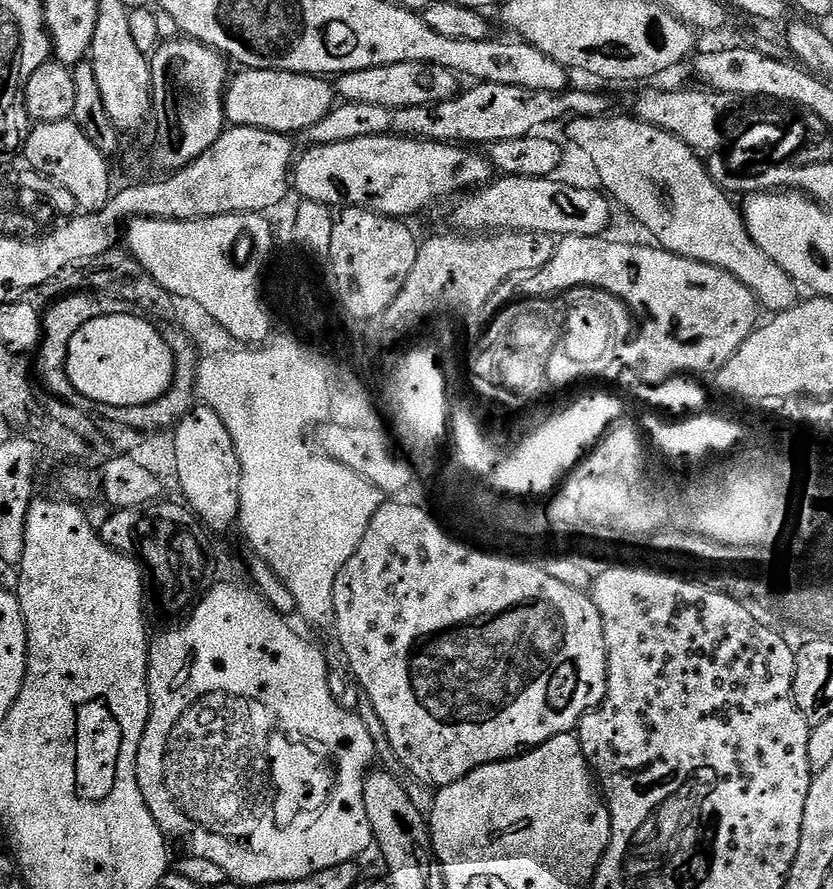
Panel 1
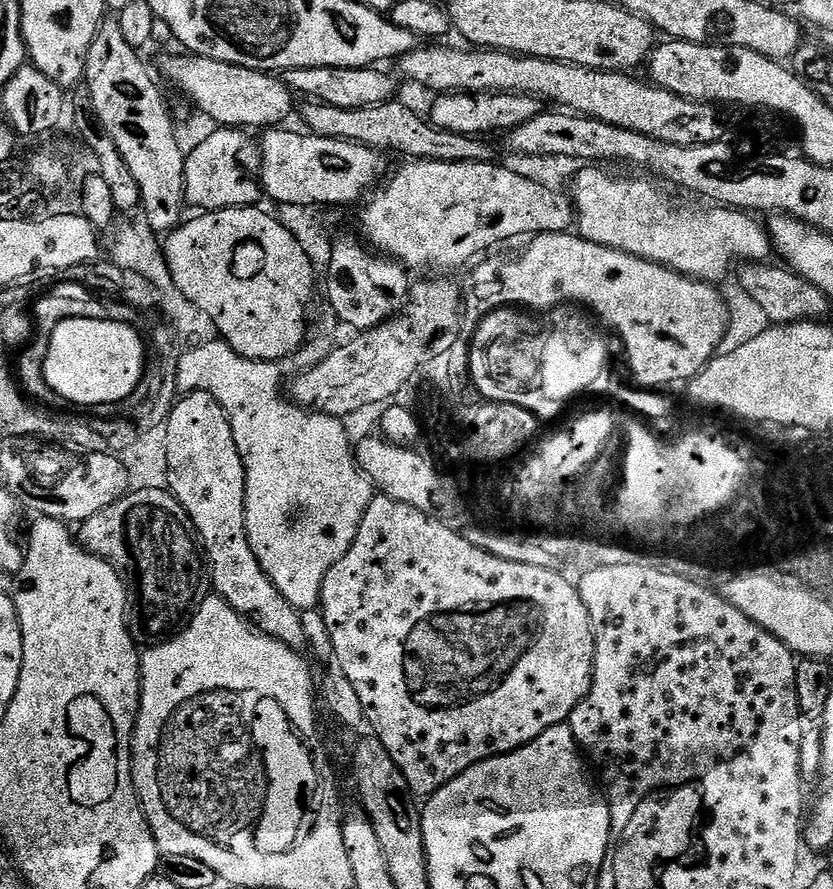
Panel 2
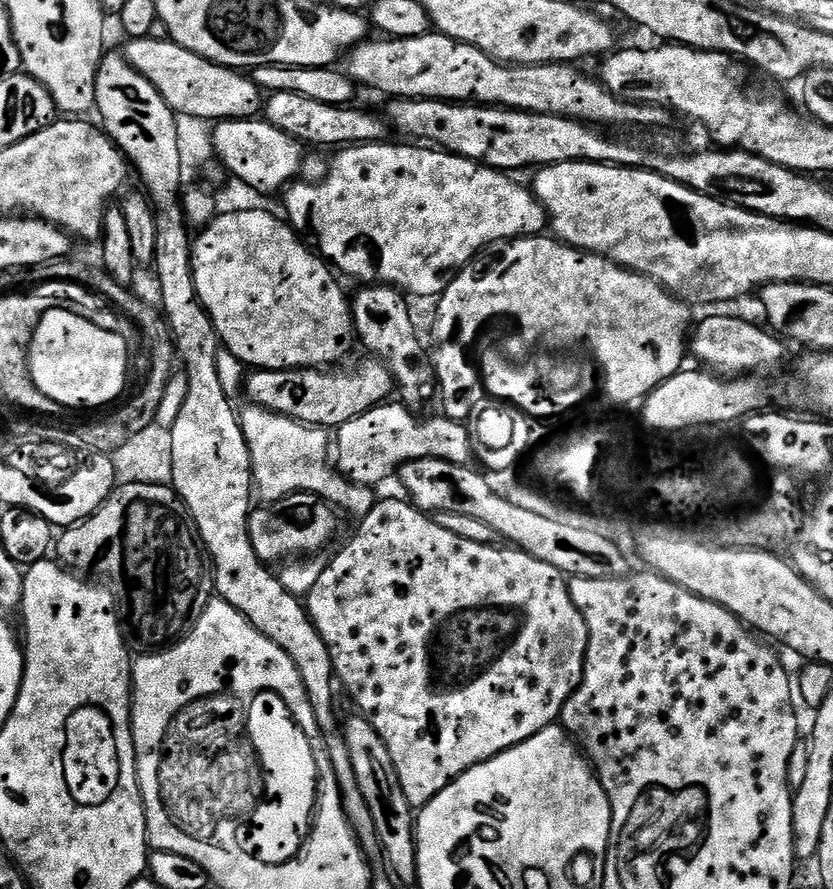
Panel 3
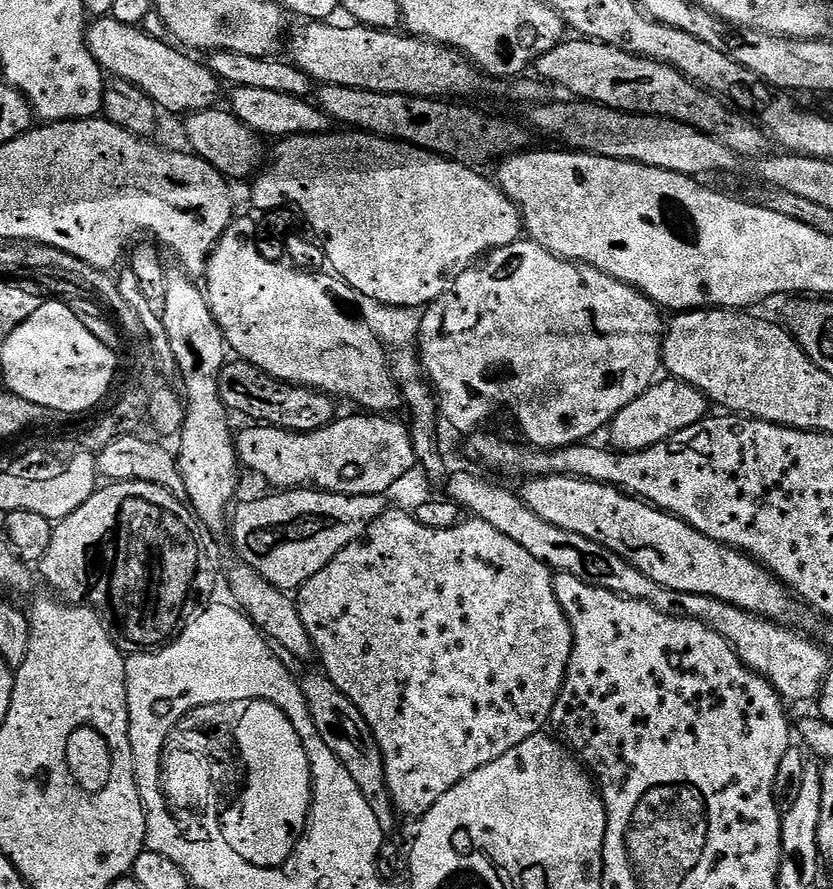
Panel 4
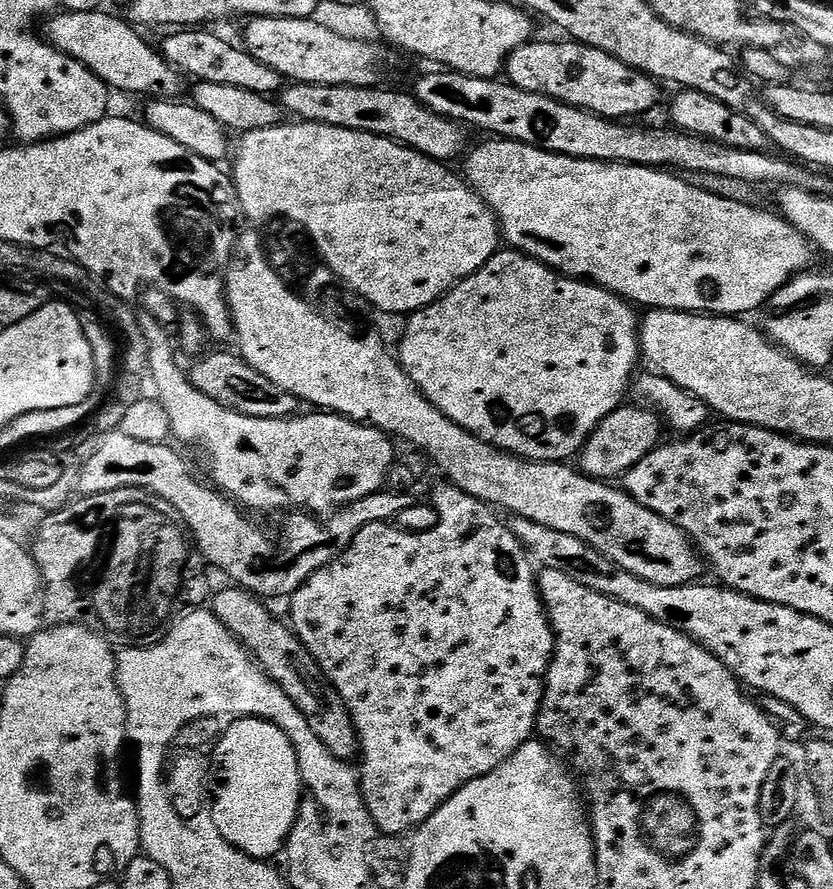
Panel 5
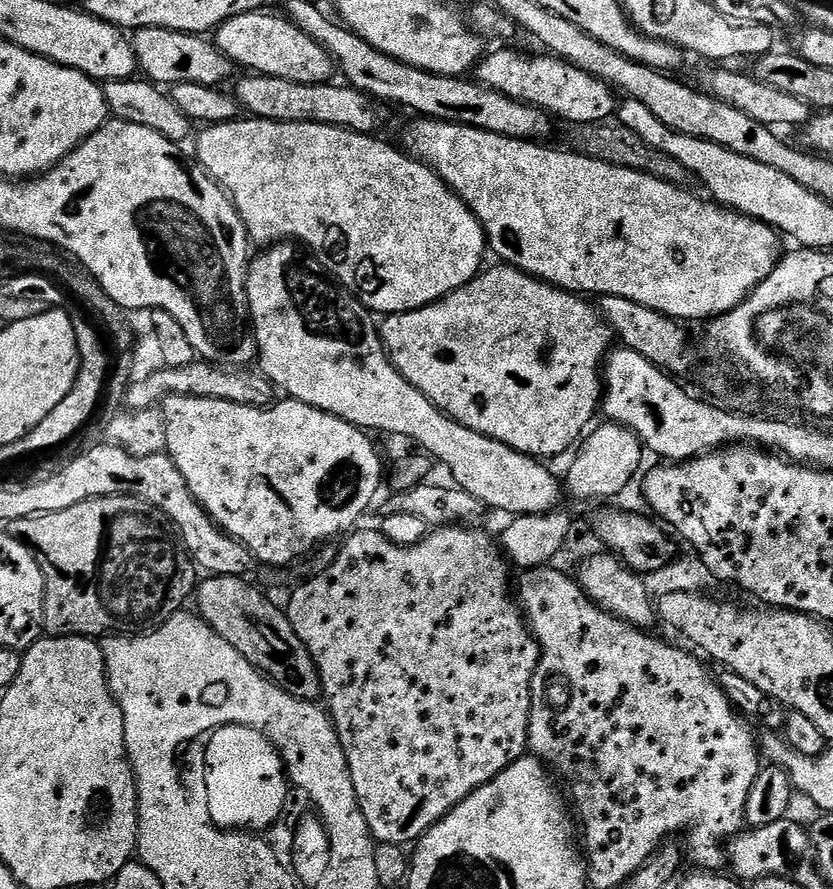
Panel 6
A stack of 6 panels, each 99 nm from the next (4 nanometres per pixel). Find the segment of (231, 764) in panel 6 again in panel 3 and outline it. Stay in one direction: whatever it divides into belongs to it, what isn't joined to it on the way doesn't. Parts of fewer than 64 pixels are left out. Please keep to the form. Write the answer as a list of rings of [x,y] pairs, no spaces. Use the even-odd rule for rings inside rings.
[[[260,696],[252,704],[252,736],[256,736],[256,748],[260,748],[260,756],[264,756],[272,776],[268,776],[268,804],[256,812],[256,824],[244,836],[244,848],[252,856],[260,856],[260,860],[284,860],[284,856],[292,856],[295,843],[308,828],[312,796],[318,783],[314,752],[308,752],[308,743],[304,744],[304,736],[296,732],[296,724],[288,720],[288,712],[284,712],[284,704],[276,696]]]

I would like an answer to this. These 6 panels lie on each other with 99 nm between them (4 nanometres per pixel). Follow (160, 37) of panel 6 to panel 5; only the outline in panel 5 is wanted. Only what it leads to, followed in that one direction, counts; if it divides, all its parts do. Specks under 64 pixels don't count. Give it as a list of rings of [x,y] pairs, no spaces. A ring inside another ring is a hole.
[[[176,30],[168,35],[172,36],[164,40],[164,59],[185,77],[193,76],[193,81],[218,82],[221,86],[242,86],[242,90],[254,90],[263,96],[272,96],[285,87],[286,81],[278,74],[278,70],[262,66],[262,62],[251,56],[247,48],[215,36],[212,30]]]

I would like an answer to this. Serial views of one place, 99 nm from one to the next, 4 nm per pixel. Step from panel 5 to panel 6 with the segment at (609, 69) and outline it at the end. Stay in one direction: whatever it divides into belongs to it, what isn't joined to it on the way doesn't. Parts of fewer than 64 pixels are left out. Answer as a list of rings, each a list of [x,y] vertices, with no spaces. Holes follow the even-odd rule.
[[[516,48],[491,52],[480,57],[474,76],[485,88],[498,90],[498,94],[506,94],[506,98],[541,108],[557,121],[565,120],[569,126],[598,124],[607,121],[607,116],[617,111],[618,96],[611,86],[570,62],[551,54],[527,56]]]

